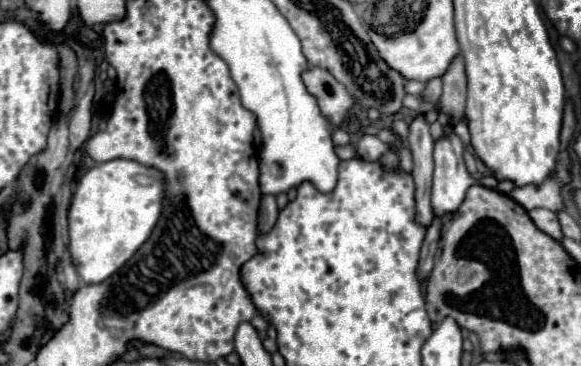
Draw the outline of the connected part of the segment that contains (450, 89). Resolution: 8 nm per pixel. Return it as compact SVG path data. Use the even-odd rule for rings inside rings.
M458 53L448 71L442 75L444 93L440 97L440 111L454 115L456 121L464 117L464 103L466 103L466 71L464 71L464 57Z

